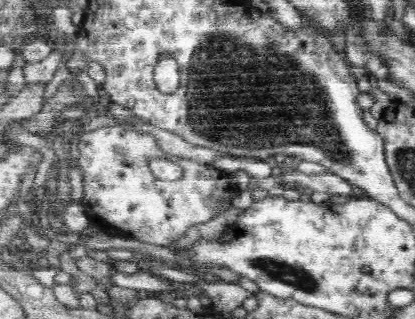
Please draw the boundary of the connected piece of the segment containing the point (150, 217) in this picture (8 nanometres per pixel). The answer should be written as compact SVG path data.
M125 125L121 126L105 126L97 128L96 130L83 132L80 136L80 141L78 143L79 148L79 157L78 157L78 166L81 169L83 175L83 187L84 187L84 199L82 200L82 206L84 207L85 214L89 219L89 225L95 226L97 229L106 233L107 235L111 235L113 237L123 237L123 238L134 238L135 240L141 241L143 243L148 243L150 245L157 245L162 247L167 247L167 244L171 244L175 238L179 238L179 236L183 236L189 230L189 226L193 226L193 224L202 224L209 222L211 218L215 218L217 212L221 212L221 204L227 204L225 200L223 202L219 202L221 200L221 196L231 196L235 190L233 190L233 184L231 184L231 180L229 180L229 173L219 172L218 169L215 169L212 165L209 164L201 164L201 162L197 162L194 159L183 159L178 156L169 156L169 159L173 159L173 161L179 163L184 168L184 175L178 181L161 181L157 180L155 176L149 170L148 162L149 159L152 159L153 156L165 156L165 152L163 150L159 150L157 148L157 144L155 144L155 138L153 136L147 136L145 134L137 134L137 132L133 132L133 130L129 130L129 128L125 128Z

